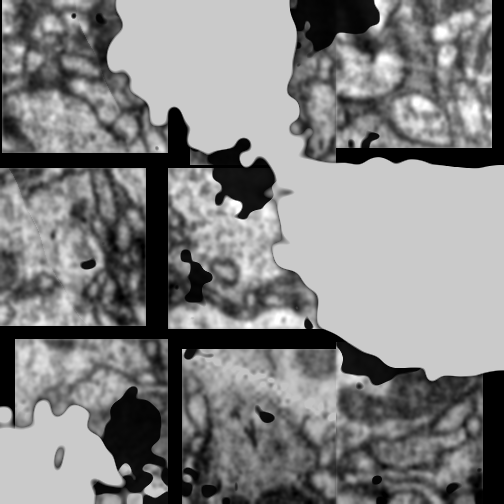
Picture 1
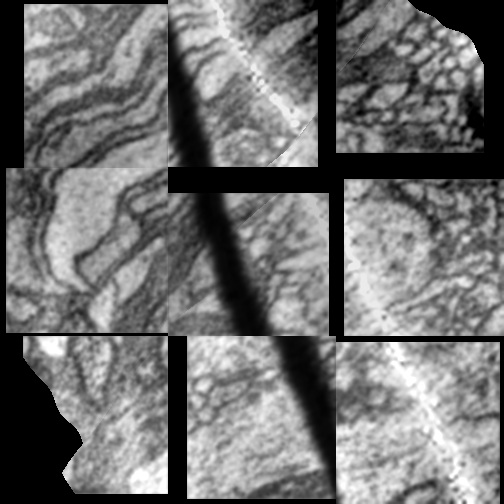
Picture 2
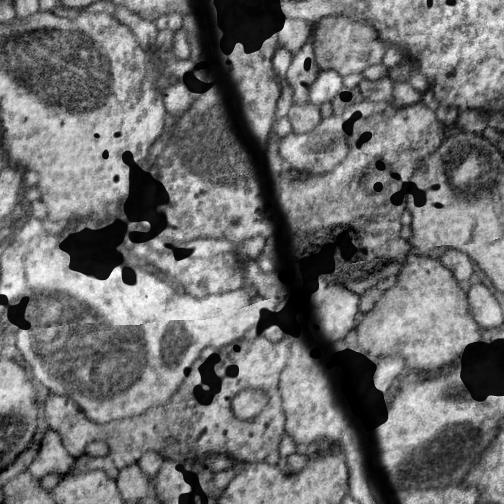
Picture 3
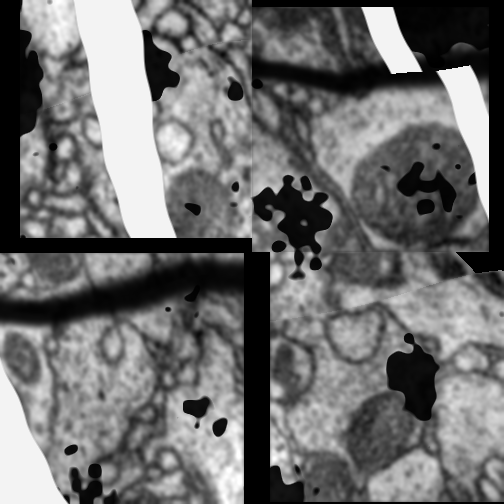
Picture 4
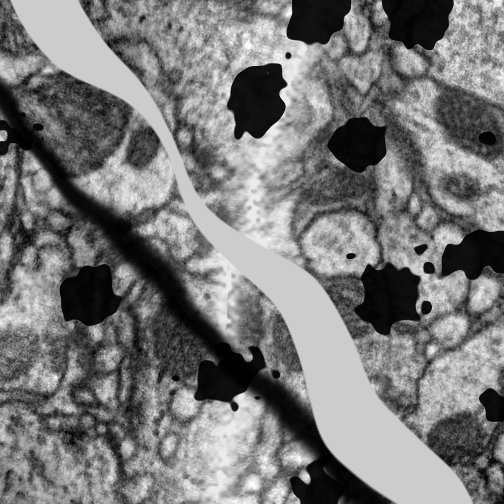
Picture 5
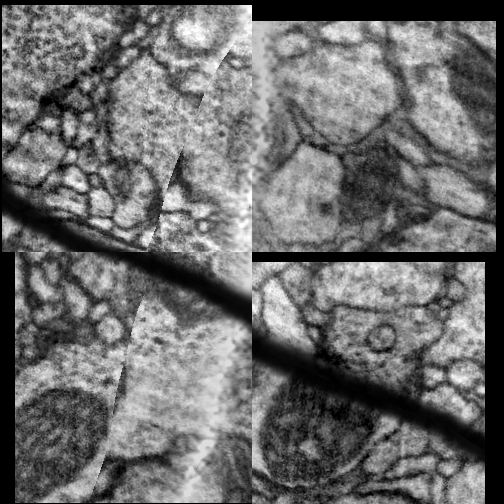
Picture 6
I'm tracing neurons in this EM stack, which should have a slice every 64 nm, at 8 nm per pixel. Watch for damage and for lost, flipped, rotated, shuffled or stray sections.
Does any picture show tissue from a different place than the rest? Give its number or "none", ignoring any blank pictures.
2

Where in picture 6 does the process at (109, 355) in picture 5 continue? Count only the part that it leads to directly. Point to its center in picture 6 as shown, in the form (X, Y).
(111, 329)

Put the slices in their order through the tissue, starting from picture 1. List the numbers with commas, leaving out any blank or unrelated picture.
1, 6, 3, 4, 5

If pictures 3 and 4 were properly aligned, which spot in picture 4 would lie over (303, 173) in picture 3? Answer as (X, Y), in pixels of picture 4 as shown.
(300, 393)

